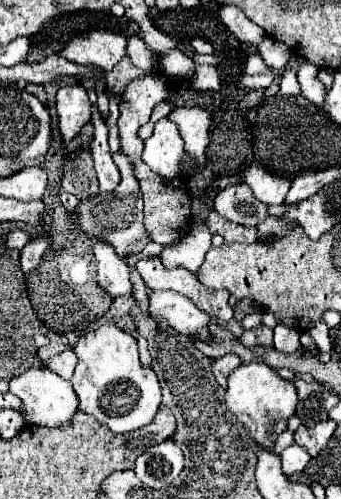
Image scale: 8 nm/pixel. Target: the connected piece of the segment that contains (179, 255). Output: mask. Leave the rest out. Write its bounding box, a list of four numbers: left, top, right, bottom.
[161,221,212,271]

